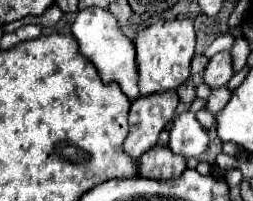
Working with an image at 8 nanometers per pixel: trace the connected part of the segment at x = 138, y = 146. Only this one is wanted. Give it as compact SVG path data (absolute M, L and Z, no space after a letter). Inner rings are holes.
M163 91L133 101L129 111L129 135L123 149L133 159L139 159L159 139L159 133L173 121L179 97L175 91Z

